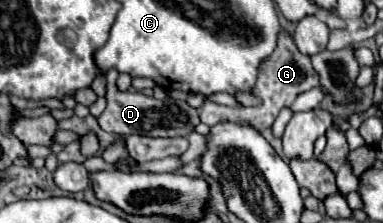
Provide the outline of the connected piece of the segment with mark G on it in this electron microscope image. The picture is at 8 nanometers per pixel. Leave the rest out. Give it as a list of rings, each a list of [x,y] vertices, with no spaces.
[[[281,29],[279,37],[277,37],[277,47],[261,63],[261,69],[259,69],[259,75],[257,75],[257,83],[251,89],[251,93],[255,97],[259,97],[261,105],[255,105],[255,107],[225,107],[225,105],[217,105],[217,103],[205,99],[205,105],[199,109],[201,121],[207,123],[209,127],[213,127],[217,123],[223,123],[223,121],[229,121],[229,123],[247,123],[247,125],[255,127],[257,131],[263,131],[263,129],[267,129],[267,127],[273,125],[277,113],[283,107],[291,107],[291,103],[295,101],[295,97],[301,95],[301,93],[305,93],[305,91],[309,91],[311,87],[317,87],[317,73],[311,67],[311,57],[299,53],[297,45],[293,43],[293,37],[285,29]]]

